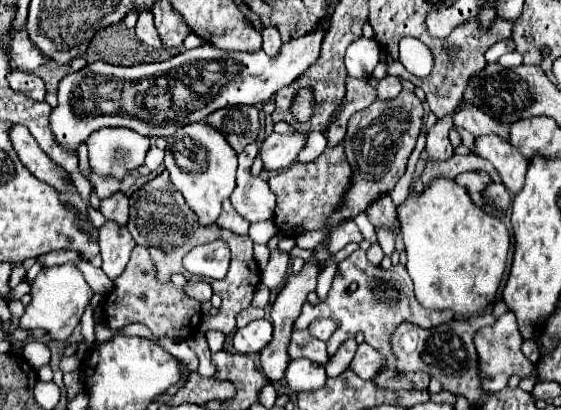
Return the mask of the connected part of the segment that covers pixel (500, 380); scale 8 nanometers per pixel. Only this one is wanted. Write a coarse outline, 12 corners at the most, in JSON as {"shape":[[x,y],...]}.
{"shape":[[507,310],[475,334],[487,394],[503,390],[511,374],[531,376],[523,336]]}

